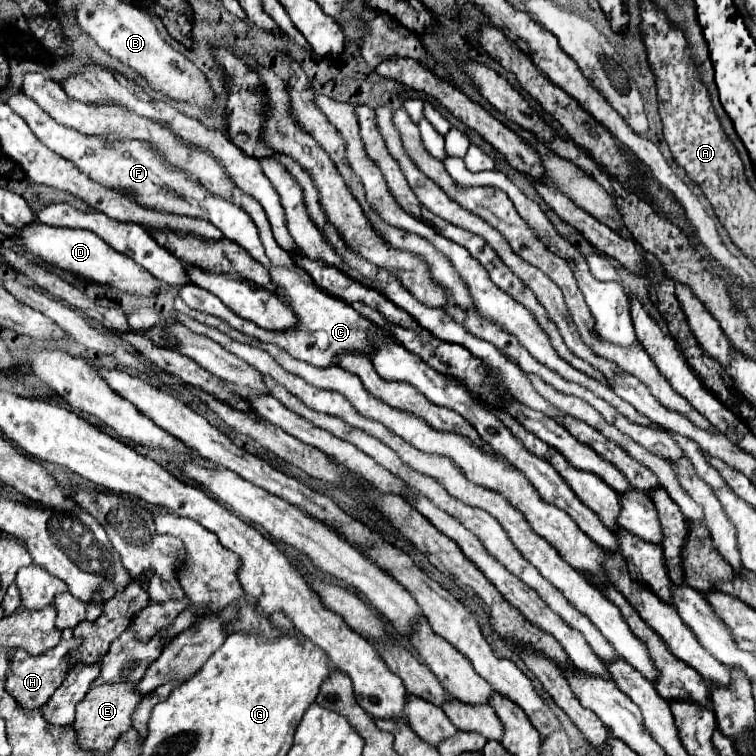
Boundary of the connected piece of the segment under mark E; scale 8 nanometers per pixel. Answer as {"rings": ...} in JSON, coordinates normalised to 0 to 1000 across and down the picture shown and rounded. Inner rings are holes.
{"rings":[[[173,903],[120,909],[115,914],[115,919],[110,922],[110,927],[104,927],[104,933],[102,933],[102,951],[97,956],[97,964],[102,970],[102,978],[99,978],[102,985],[110,993],[134,996],[134,999],[144,996],[149,991],[149,985],[157,980],[157,975],[173,964],[173,943],[179,940],[187,922],[189,919],[181,917],[179,906],[173,906]]]}

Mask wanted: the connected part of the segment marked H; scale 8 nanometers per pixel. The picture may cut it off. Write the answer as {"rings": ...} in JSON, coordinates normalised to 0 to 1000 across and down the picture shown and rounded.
{"rings":[[[104,845],[81,848],[73,858],[60,861],[57,866],[49,866],[49,869],[41,869],[30,858],[20,858],[15,864],[15,890],[9,890],[9,911],[25,927],[25,933],[30,933],[30,938],[46,938],[65,927],[65,922],[81,906],[81,901],[86,898],[86,893],[91,888],[91,880],[86,874],[91,858],[102,856],[104,851],[107,851]]]}

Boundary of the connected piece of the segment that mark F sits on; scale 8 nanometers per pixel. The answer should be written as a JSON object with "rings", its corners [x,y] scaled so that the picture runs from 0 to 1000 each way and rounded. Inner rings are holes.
{"rings":[[[30,123],[15,126],[9,131],[9,139],[25,155],[33,157],[38,171],[46,176],[46,181],[60,194],[65,194],[75,205],[97,213],[97,218],[104,226],[110,226],[118,237],[123,237],[126,242],[131,242],[136,247],[147,247],[157,255],[165,255],[165,258],[176,261],[176,266],[181,271],[194,274],[194,276],[205,276],[205,279],[216,279],[216,282],[237,282],[237,284],[247,284],[247,287],[269,287],[269,290],[279,292],[287,303],[292,303],[303,319],[311,319],[324,332],[329,332],[329,337],[337,345],[348,348],[351,353],[358,348],[356,340],[351,337],[345,319],[343,319],[343,308],[340,308],[337,295],[319,274],[313,274],[292,261],[284,261],[282,255],[269,250],[269,245],[255,239],[247,229],[242,229],[231,221],[224,221],[202,197],[197,197],[187,187],[155,187],[149,192],[139,192],[128,181],[115,181],[115,179],[102,176],[99,171],[89,171],[89,168],[78,165],[46,134],[41,134]]]}

